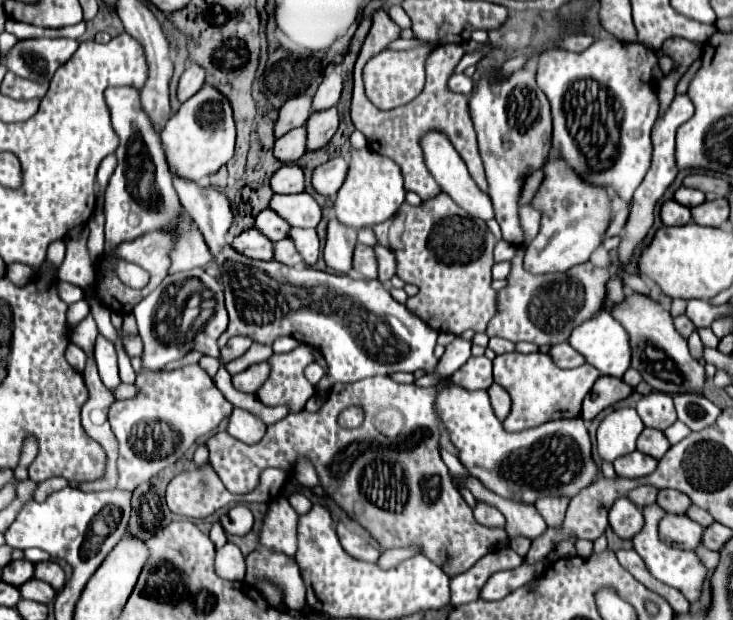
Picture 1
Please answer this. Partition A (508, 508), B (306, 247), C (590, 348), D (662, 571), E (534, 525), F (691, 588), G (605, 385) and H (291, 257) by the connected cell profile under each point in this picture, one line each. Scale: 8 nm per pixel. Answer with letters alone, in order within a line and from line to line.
A E
B
C
D F
G
H

